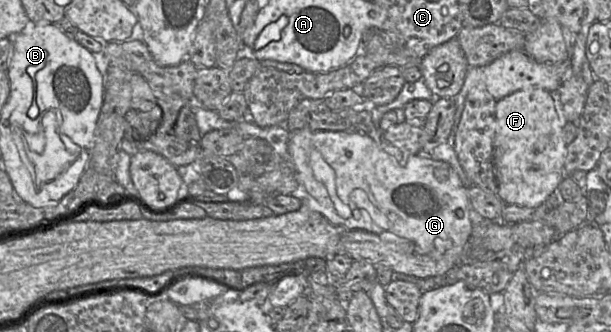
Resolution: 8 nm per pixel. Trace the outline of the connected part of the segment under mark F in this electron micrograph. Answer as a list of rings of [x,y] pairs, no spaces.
[[[542,88],[516,91],[496,102],[493,167],[498,196],[506,205],[533,208],[565,178],[567,145],[551,93]]]

